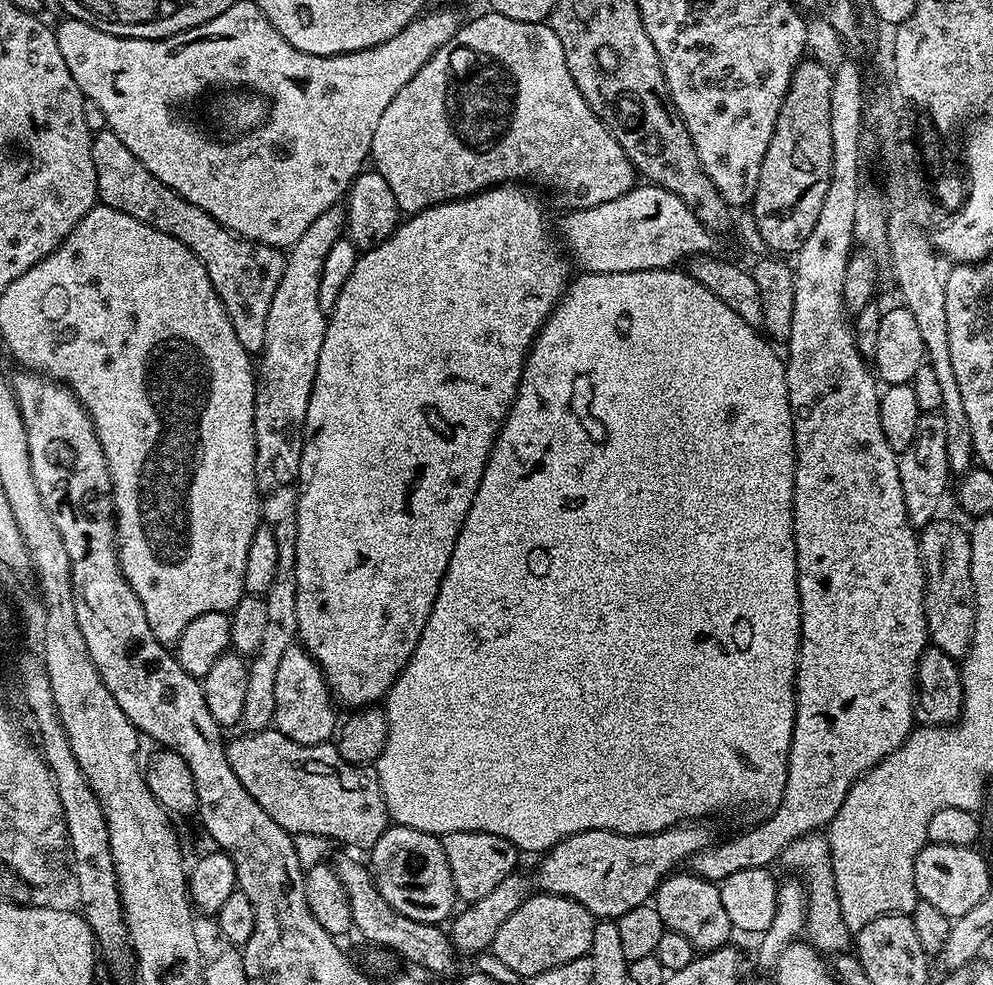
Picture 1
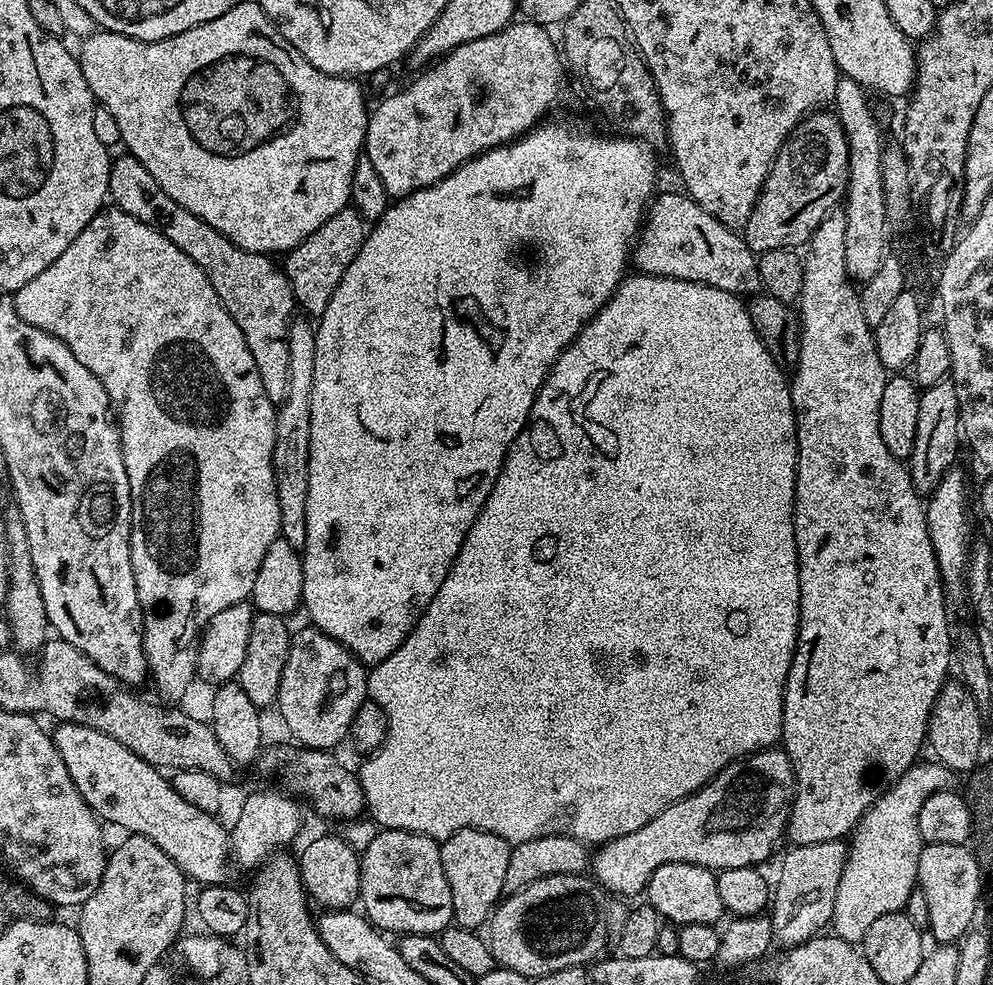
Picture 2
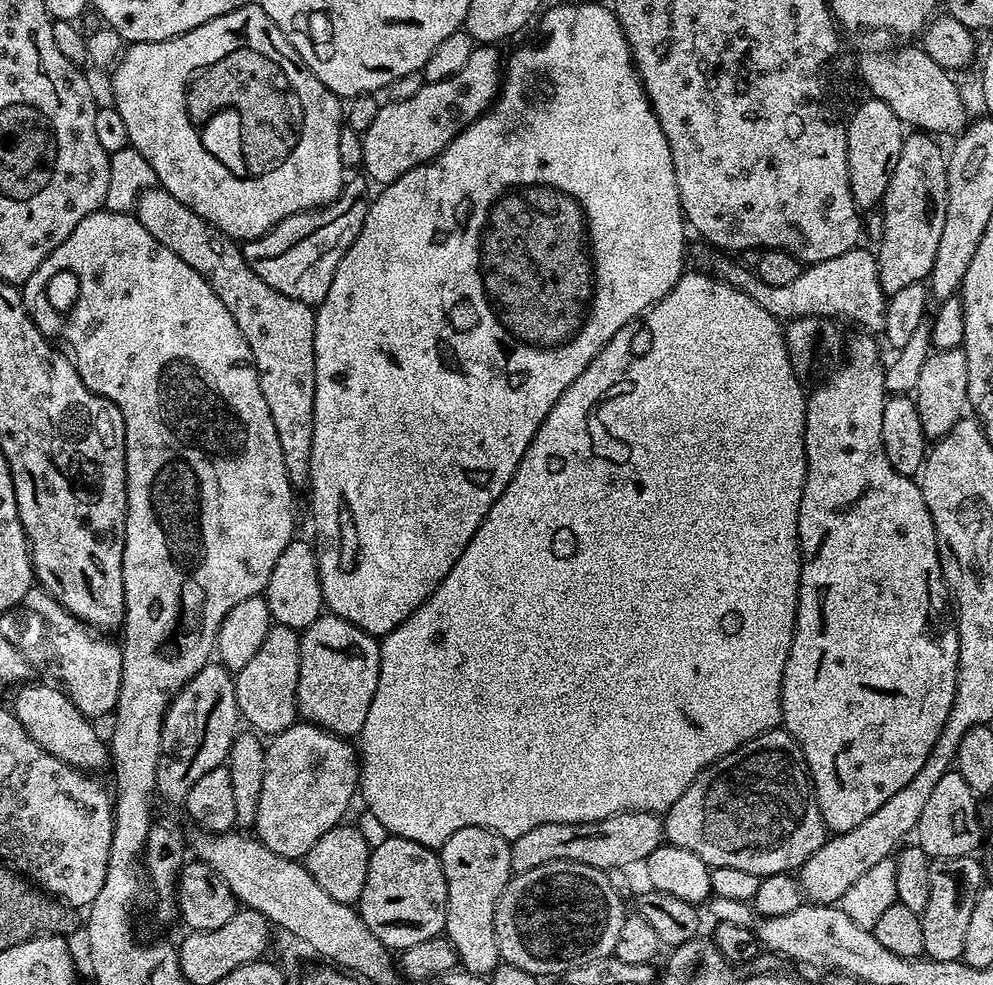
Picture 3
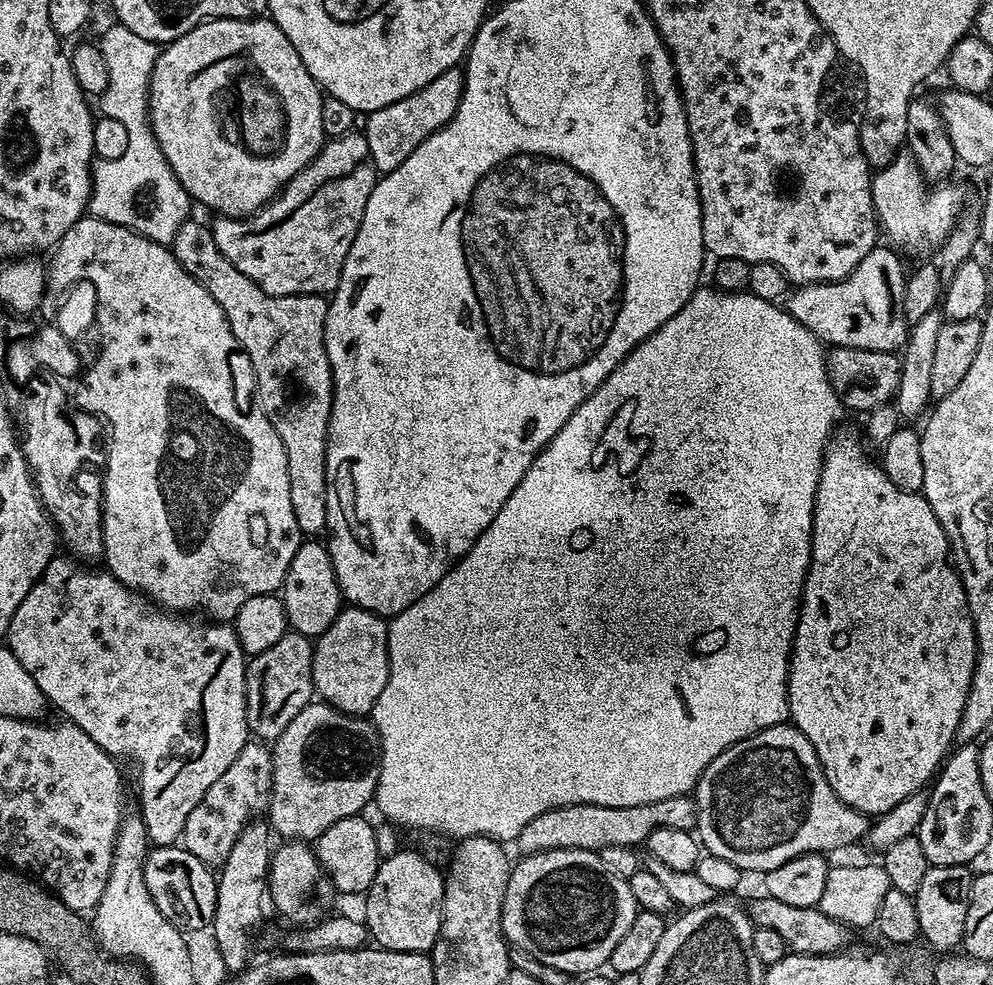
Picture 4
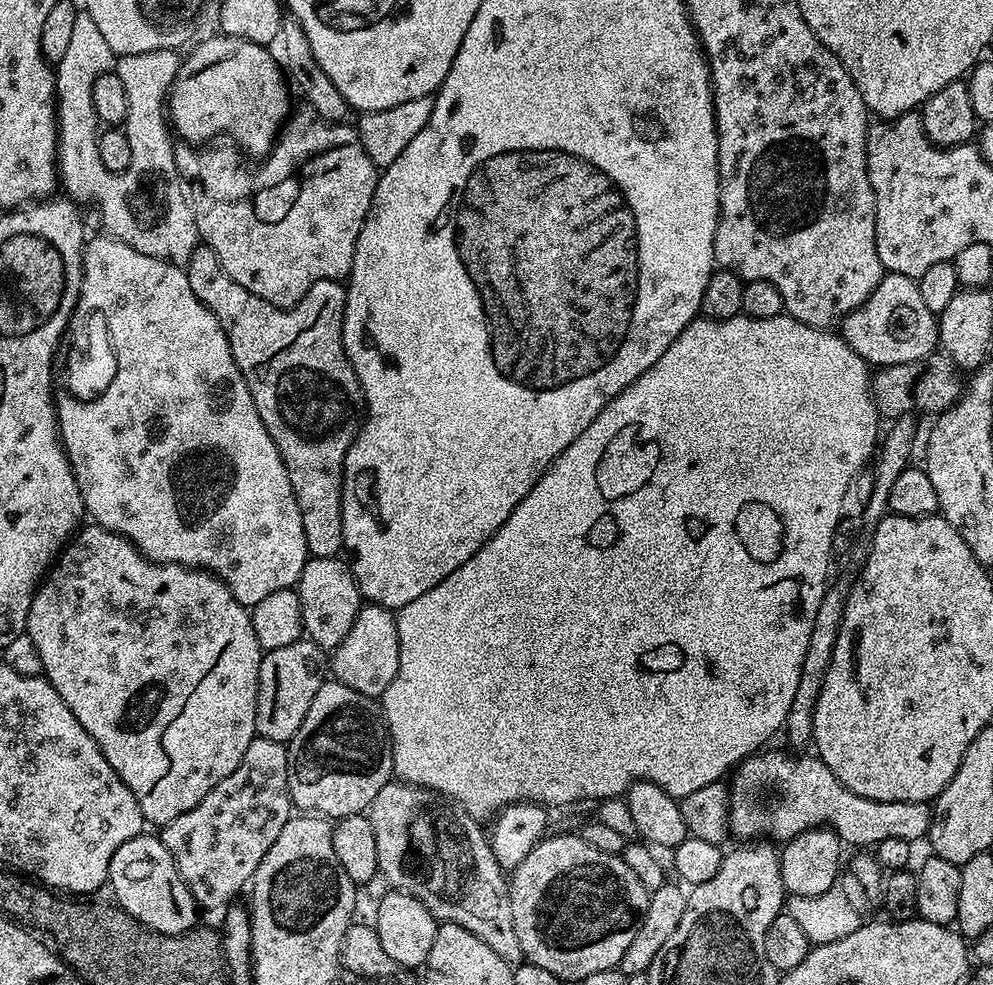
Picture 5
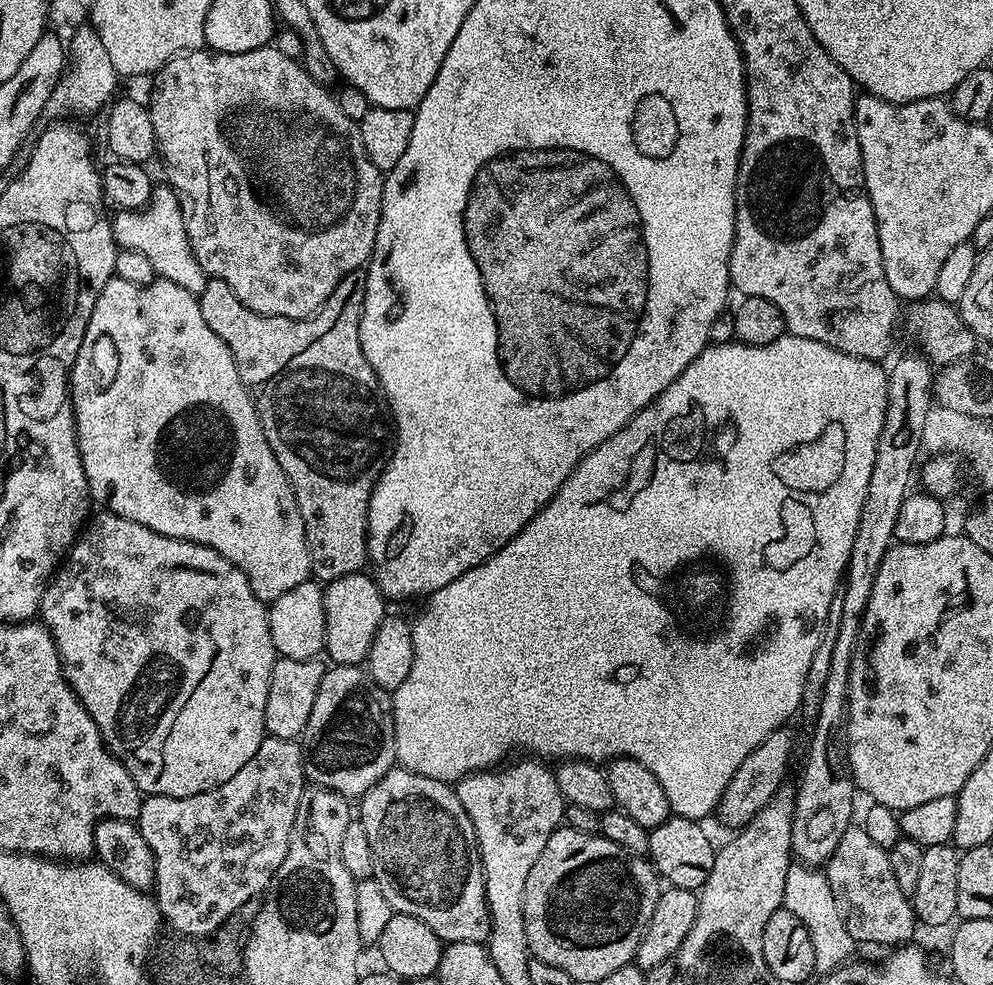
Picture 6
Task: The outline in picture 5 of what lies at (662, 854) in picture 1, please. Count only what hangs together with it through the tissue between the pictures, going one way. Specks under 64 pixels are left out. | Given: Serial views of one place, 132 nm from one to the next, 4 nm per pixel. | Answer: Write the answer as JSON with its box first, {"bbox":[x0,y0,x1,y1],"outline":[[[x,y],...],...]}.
{"bbox":[730,750,932,850],"outline":[[[761,750],[752,753],[751,756],[741,760],[736,765],[734,771],[731,773],[730,781],[730,832],[733,837],[741,836],[741,841],[752,842],[757,838],[771,838],[776,842],[787,842],[792,839],[793,836],[802,834],[808,828],[818,828],[821,826],[827,826],[840,837],[841,841],[845,845],[853,844],[856,850],[864,850],[869,846],[875,846],[882,843],[886,838],[902,838],[909,842],[917,842],[916,840],[923,841],[928,835],[930,830],[930,822],[932,821],[932,804],[928,802],[878,802],[877,800],[871,800],[870,798],[862,798],[858,794],[854,794],[854,790],[850,790],[846,786],[842,786],[842,782],[838,782],[838,778],[834,778],[834,774],[830,771],[824,763],[821,762],[815,755],[800,754],[796,756],[787,756],[784,752],[768,752],[769,750]]]}

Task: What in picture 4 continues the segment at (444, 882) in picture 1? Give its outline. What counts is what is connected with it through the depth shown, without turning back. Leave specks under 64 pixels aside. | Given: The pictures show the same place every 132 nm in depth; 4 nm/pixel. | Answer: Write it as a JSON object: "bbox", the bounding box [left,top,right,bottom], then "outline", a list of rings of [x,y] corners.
{"bbox":[362,852,446,953],"outline":[[[396,852],[393,856],[385,855],[381,859],[378,866],[378,874],[374,874],[374,882],[368,887],[364,900],[364,914],[362,914],[362,920],[367,925],[367,929],[370,933],[371,939],[375,941],[381,948],[389,948],[395,952],[427,952],[431,953],[432,947],[436,944],[436,939],[440,936],[440,923],[442,922],[442,902],[444,901],[444,881],[446,879],[445,873],[440,872],[432,864],[427,864],[422,857],[416,852]]]}

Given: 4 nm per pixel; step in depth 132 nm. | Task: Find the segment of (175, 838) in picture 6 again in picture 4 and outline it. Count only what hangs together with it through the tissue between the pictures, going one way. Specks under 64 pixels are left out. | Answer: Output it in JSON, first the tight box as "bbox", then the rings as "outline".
{"bbox":[182,742,272,866],"outline":[[[264,742],[244,744],[238,758],[234,758],[234,762],[230,762],[230,770],[226,770],[226,774],[222,774],[222,778],[218,778],[218,782],[214,782],[214,786],[210,786],[210,790],[206,790],[202,802],[198,802],[198,806],[194,806],[194,810],[190,810],[190,818],[186,818],[184,827],[182,847],[206,865],[219,866],[223,864],[224,859],[230,854],[230,846],[234,846],[234,842],[240,831],[244,829],[245,824],[253,819],[254,814],[263,813],[267,809],[268,798],[271,794],[272,753],[269,745]]]}

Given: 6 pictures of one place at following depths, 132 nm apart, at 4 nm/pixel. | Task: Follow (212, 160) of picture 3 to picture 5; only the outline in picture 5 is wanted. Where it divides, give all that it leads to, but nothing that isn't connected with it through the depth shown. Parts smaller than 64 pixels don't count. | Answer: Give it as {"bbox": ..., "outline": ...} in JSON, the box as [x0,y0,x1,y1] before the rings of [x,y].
{"bbox":[166,35,290,158],"outline":[[[219,35],[202,41],[189,56],[183,57],[166,101],[171,125],[181,141],[193,146],[207,145],[219,137],[216,136],[219,132],[225,132],[228,135],[225,137],[235,141],[247,155],[249,152],[250,155],[256,156],[255,158],[263,158],[271,152],[272,145],[276,143],[290,116],[290,107],[288,108],[290,84],[286,79],[285,69],[278,60],[276,65],[275,58],[268,53],[269,49],[265,45],[237,36]]]}

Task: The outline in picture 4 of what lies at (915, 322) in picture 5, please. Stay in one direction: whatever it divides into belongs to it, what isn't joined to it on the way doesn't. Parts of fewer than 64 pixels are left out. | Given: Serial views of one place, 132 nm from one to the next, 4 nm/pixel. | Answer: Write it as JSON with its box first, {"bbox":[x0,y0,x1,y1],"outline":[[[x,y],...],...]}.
{"bbox":[786,246,910,352],"outline":[[[877,246],[854,271],[841,280],[831,280],[828,284],[806,284],[797,287],[787,297],[786,311],[806,330],[815,334],[816,339],[837,348],[857,348],[858,350],[882,350],[896,352],[903,349],[908,338],[910,324],[904,319],[904,281],[906,267],[891,247]]]}

